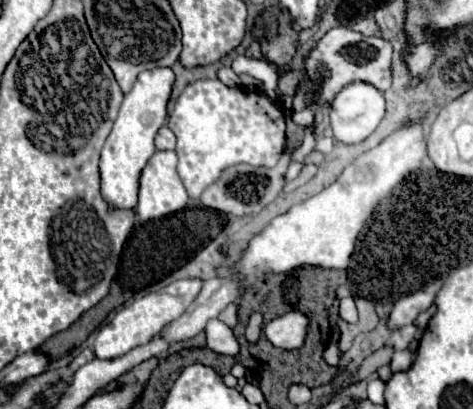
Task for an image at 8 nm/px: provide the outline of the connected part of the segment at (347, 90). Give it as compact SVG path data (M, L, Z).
M355 81L355 83L345 85L335 95L333 105L331 105L331 127L333 127L333 133L339 141L359 143L363 139L367 139L377 129L383 115L385 115L385 97L383 97L383 93L371 83Z

